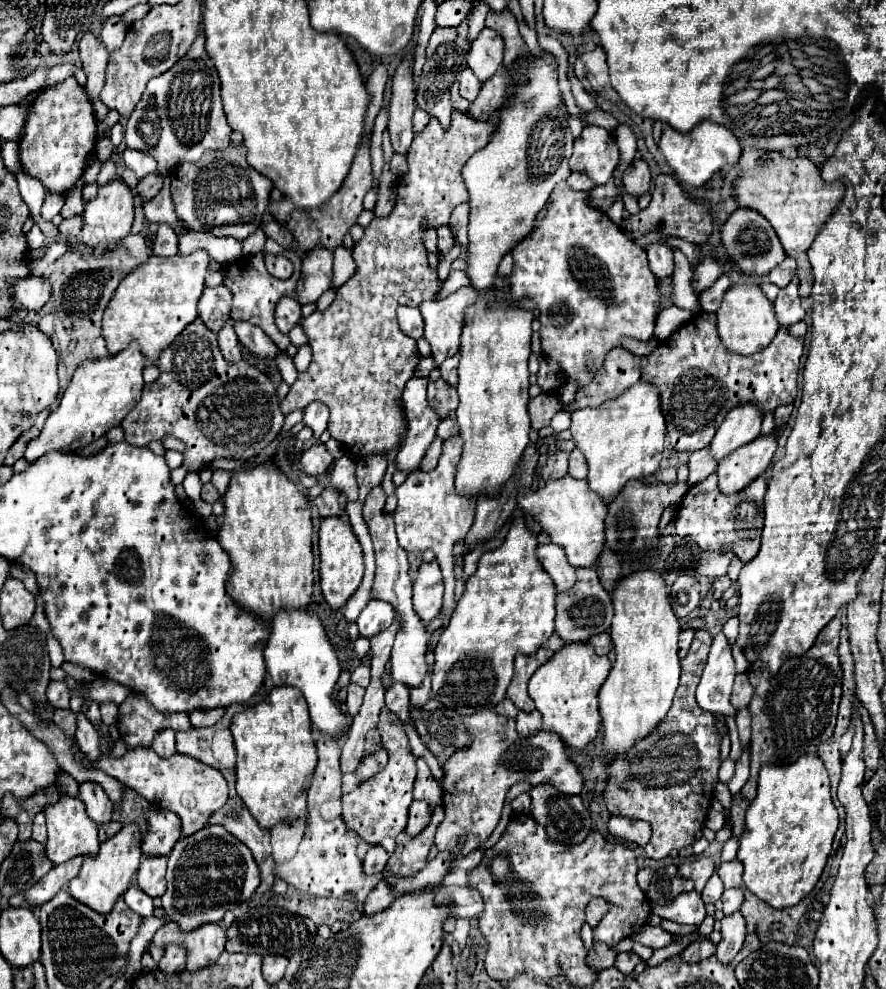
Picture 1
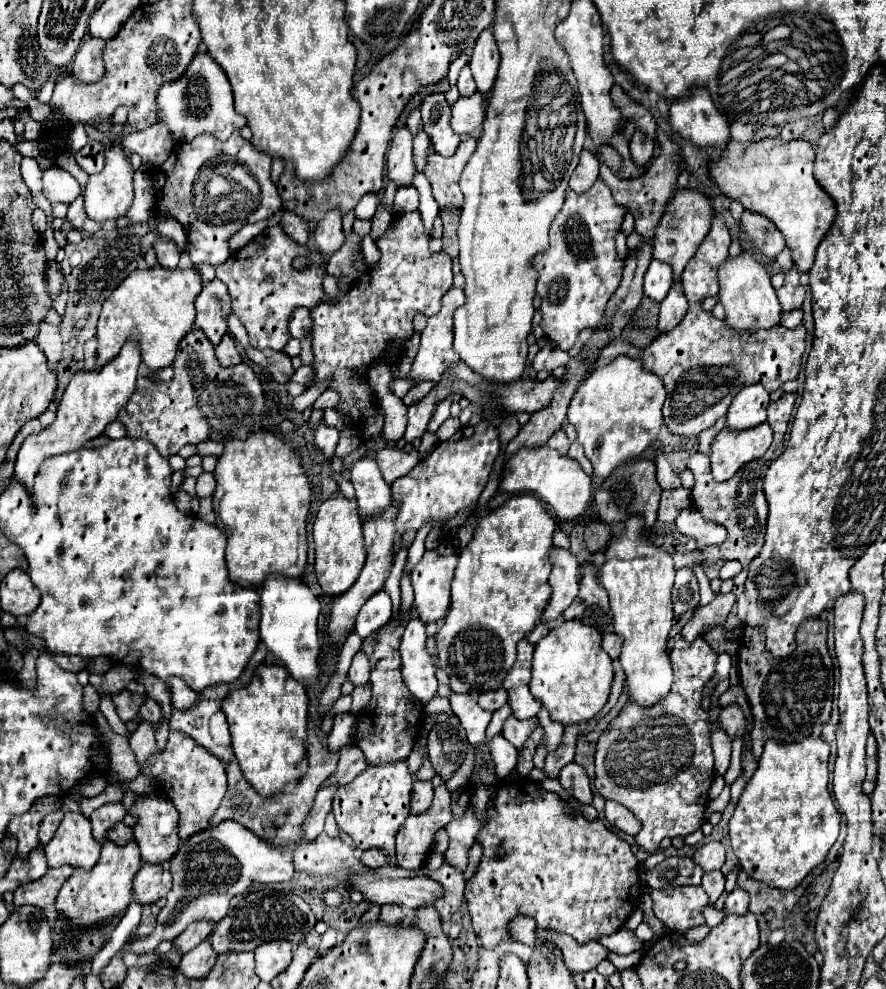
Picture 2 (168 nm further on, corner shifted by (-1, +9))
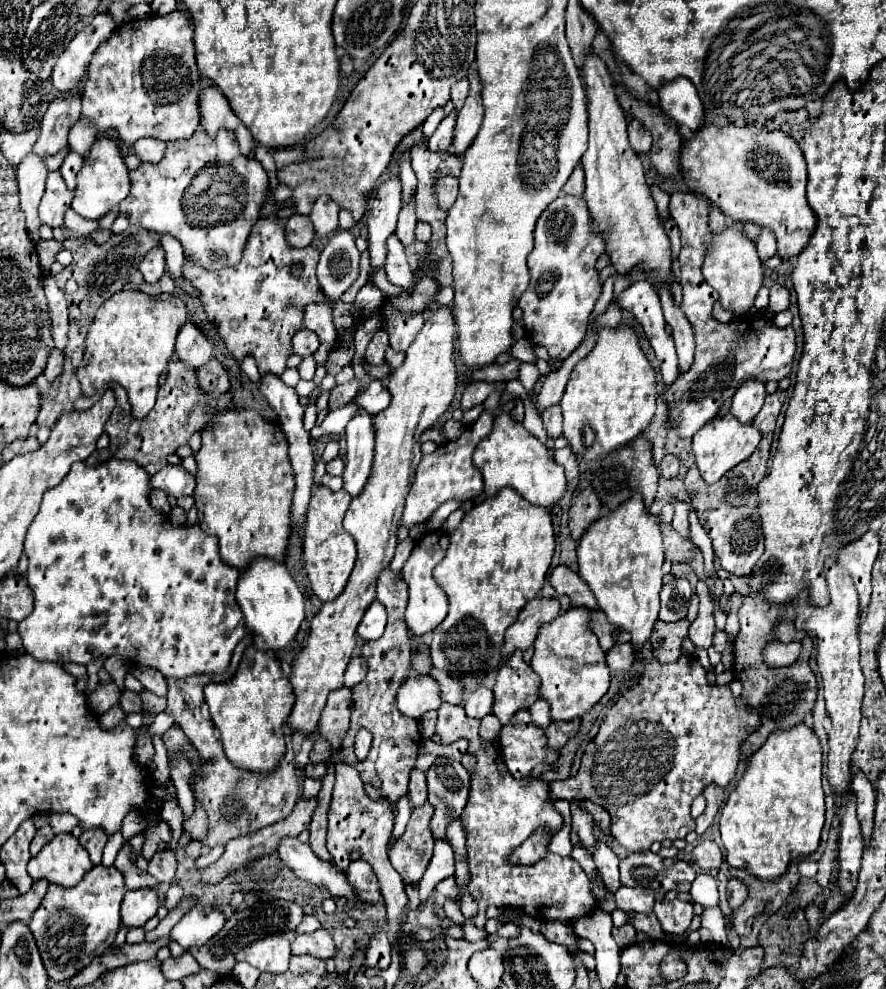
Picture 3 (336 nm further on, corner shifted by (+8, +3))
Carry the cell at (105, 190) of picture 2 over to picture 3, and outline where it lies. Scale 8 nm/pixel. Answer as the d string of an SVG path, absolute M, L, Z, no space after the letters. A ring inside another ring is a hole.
M98 136L96 142L92 144L90 152L84 156L84 166L78 172L78 184L74 190L74 200L72 200L72 210L88 220L100 220L106 212L116 208L130 190L130 180L128 180L128 168L124 164L120 146L108 138L108 136Z

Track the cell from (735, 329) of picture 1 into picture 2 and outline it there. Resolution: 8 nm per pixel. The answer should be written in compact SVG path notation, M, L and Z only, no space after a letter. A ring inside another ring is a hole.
M749 252L727 260L719 268L719 302L725 306L725 322L731 330L743 332L757 332L757 330L771 330L781 324L781 304L777 298L775 288L771 286L769 274L761 262L757 262Z

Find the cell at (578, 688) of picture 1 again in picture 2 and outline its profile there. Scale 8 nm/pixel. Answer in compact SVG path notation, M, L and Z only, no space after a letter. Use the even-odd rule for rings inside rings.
M565 622L563 626L551 630L535 646L533 668L531 668L531 694L537 698L543 708L549 710L551 720L565 726L585 724L595 714L601 712L609 698L613 680L613 666L607 652L601 648L599 630L579 624Z

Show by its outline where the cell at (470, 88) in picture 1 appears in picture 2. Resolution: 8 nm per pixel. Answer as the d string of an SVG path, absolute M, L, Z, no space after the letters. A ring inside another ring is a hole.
M465 66L465 68L461 70L459 80L457 80L457 88L459 88L459 94L461 94L461 96L471 96L471 94L477 90L477 88L475 88L475 80L473 80L473 76L471 76L469 66Z

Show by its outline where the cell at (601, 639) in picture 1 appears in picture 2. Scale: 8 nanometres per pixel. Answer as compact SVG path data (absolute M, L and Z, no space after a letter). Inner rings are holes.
M603 634L601 648L603 648L611 658L619 658L619 652L621 652L621 640L619 640L619 636L617 636L617 634Z

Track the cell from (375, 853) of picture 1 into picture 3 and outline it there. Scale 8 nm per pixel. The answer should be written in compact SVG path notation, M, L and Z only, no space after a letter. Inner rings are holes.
M364 860L350 862L346 876L362 904L376 904L380 900L380 896L382 896L380 886L378 886L376 874L368 862L364 862Z

